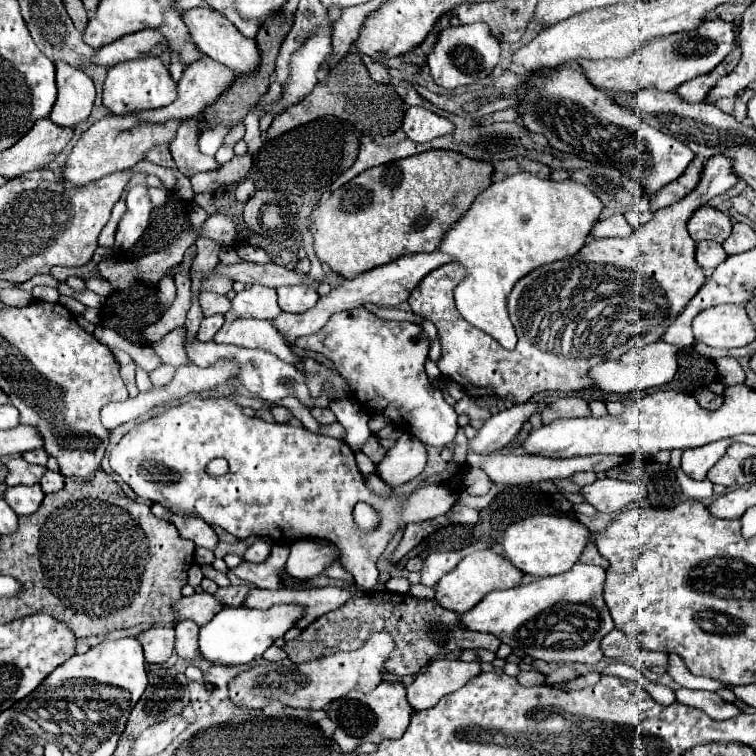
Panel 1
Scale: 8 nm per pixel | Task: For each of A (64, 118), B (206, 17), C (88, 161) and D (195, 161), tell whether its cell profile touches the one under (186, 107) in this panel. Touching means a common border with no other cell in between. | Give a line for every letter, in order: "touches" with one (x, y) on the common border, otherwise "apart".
A: apart
B: touches (222, 64)
C: touches (149, 124)
D: touches (190, 117)

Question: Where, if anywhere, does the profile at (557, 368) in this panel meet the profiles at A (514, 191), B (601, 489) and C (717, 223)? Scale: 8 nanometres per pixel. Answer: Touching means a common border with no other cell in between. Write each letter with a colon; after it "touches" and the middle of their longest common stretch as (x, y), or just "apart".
A: touches (506, 299)
B: apart
C: touches (688, 221)

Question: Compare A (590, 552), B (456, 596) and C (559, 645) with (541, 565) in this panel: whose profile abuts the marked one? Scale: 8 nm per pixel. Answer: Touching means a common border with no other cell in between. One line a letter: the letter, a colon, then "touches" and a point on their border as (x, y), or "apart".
A: touches (583, 548)
B: touches (509, 562)
C: touches (560, 573)

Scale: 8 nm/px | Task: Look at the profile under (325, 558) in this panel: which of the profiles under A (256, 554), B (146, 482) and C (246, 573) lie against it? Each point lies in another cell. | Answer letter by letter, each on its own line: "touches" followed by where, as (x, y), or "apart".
A: apart
B: touches (305, 539)
C: touches (286, 560)

